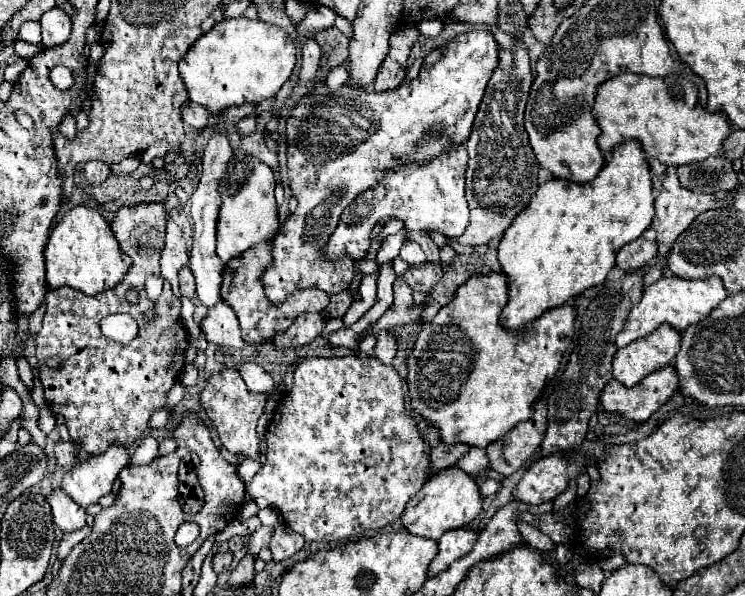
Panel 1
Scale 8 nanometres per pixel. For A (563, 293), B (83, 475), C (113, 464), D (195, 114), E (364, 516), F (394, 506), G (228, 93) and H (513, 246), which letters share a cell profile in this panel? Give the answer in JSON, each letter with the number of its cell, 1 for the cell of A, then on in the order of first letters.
{"A":1,"B":2,"C":2,"D":3,"E":4,"F":4,"G":5,"H":1}

